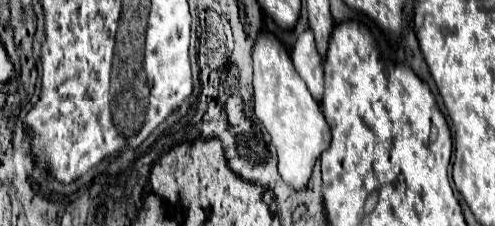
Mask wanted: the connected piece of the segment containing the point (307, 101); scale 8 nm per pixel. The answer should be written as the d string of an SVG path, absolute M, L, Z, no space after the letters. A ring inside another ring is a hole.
M268 32L258 34L254 50L252 50L252 60L254 60L254 112L258 120L264 124L264 128L268 130L268 134L272 136L272 142L278 152L278 172L282 180L286 180L296 190L300 190L310 180L314 162L330 146L330 128L324 120L324 114L318 102L312 98L312 94L308 92L308 86L302 82L302 78L294 70L294 64L290 62L290 54L286 52L284 44L274 34L268 34Z

